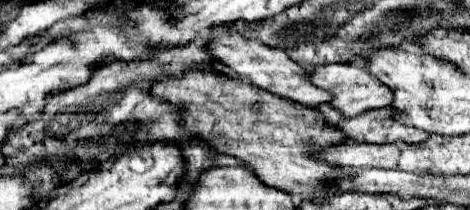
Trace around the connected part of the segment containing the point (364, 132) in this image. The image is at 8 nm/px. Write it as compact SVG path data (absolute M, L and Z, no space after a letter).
M329 103L315 107L329 125L337 125L341 133L345 133L347 139L357 143L393 143L393 141L407 141L417 143L423 139L423 131L403 125L399 121L391 119L393 109L371 109L369 113L361 113L353 119L343 117L337 109L333 109Z

